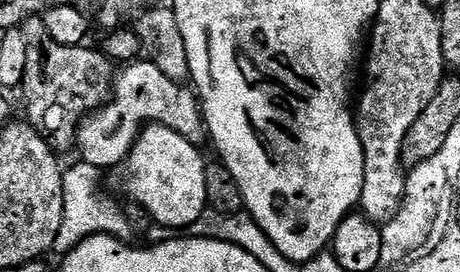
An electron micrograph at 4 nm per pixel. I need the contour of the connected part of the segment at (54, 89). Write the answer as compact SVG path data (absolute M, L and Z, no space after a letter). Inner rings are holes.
M40 18L26 20L22 29L28 61L22 83L24 102L28 105L27 117L44 121L43 129L50 135L57 151L72 150L77 145L77 130L84 119L109 101L113 89L114 63L99 49L88 50L87 45L63 46L50 37L40 42Z

